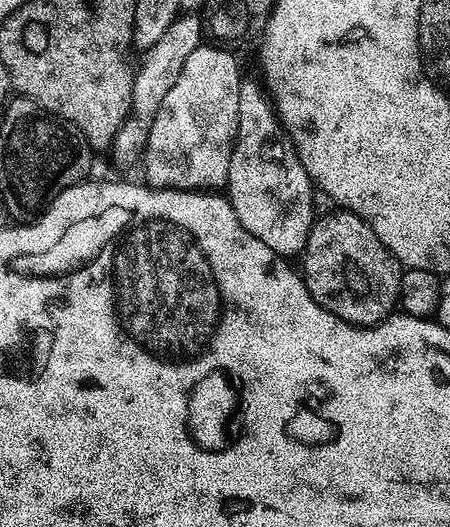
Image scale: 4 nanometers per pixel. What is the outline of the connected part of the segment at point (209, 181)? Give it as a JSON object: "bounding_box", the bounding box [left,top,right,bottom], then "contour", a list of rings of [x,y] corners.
{"bounding_box":[144,46,244,190],"contour":[[[199,46],[188,54],[180,70],[180,78],[172,82],[172,90],[164,94],[164,102],[150,127],[144,149],[145,183],[161,190],[222,190],[228,178],[228,162],[232,158],[238,129],[240,86],[244,76],[238,73],[238,60],[222,46]]]}

